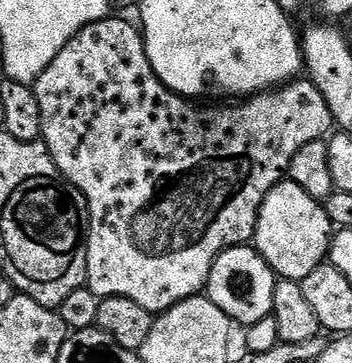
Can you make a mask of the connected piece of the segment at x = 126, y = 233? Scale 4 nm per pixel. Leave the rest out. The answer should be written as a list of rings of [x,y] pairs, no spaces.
[[[100,20],[75,34],[59,54],[55,54],[55,62],[39,74],[37,83],[32,85],[35,98],[39,102],[39,118],[41,119],[41,140],[47,146],[55,166],[61,171],[68,183],[73,184],[83,194],[87,213],[87,231],[83,236],[85,253],[85,278],[87,287],[100,298],[118,296],[131,298],[131,302],[139,302],[143,310],[160,314],[176,306],[177,303],[190,299],[206,291],[211,266],[219,254],[228,248],[240,248],[248,245],[257,235],[257,219],[259,210],[274,186],[286,179],[291,158],[307,146],[307,142],[325,140],[334,131],[335,125],[331,106],[327,106],[327,98],[319,91],[313,81],[308,78],[290,80],[280,88],[268,92],[259,92],[256,96],[233,102],[230,108],[200,108],[200,103],[175,94],[155,74],[151,62],[147,58],[145,38],[136,23],[128,24],[125,20]]]

